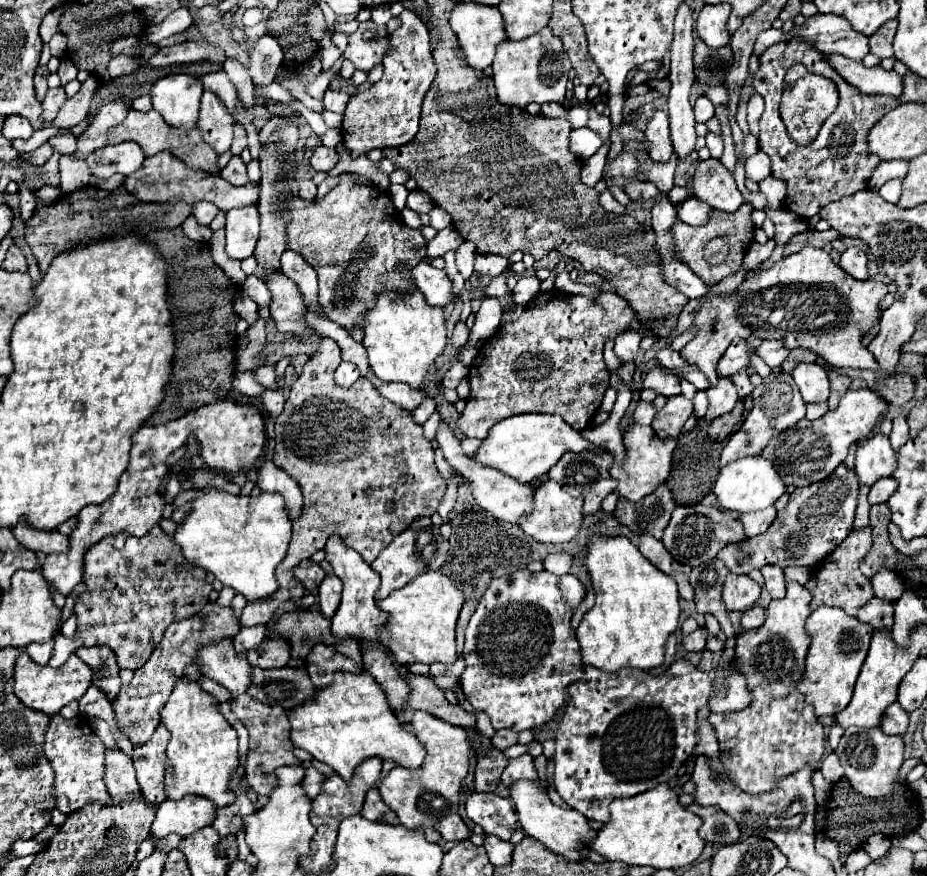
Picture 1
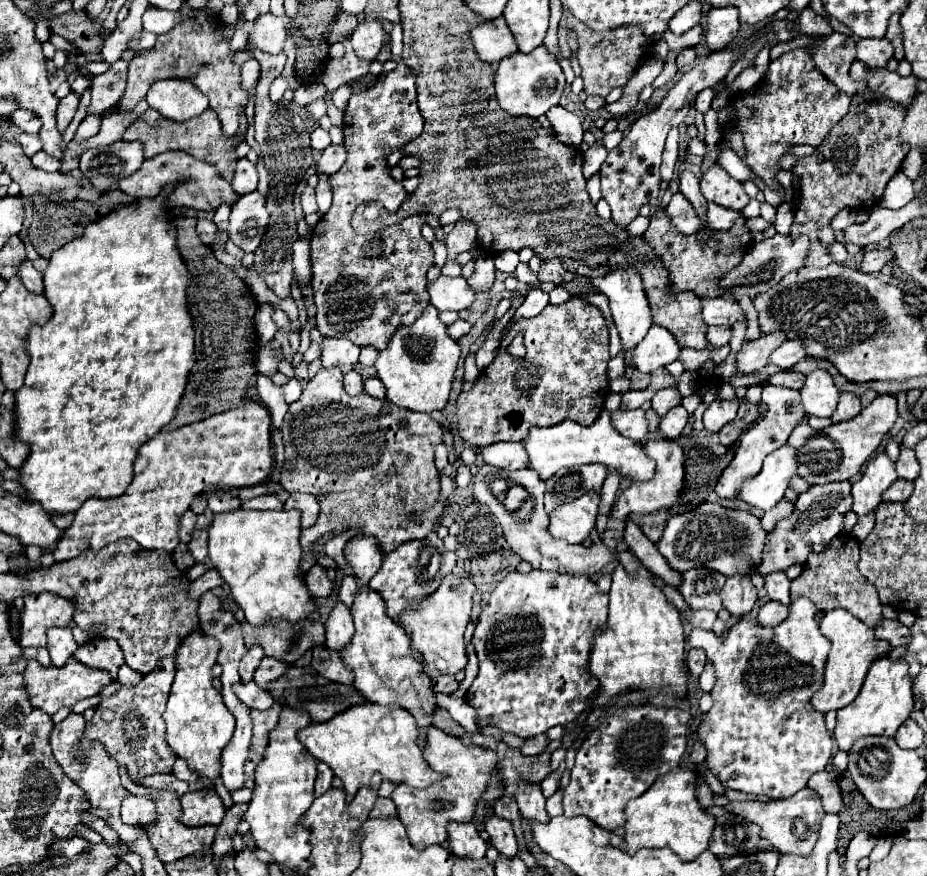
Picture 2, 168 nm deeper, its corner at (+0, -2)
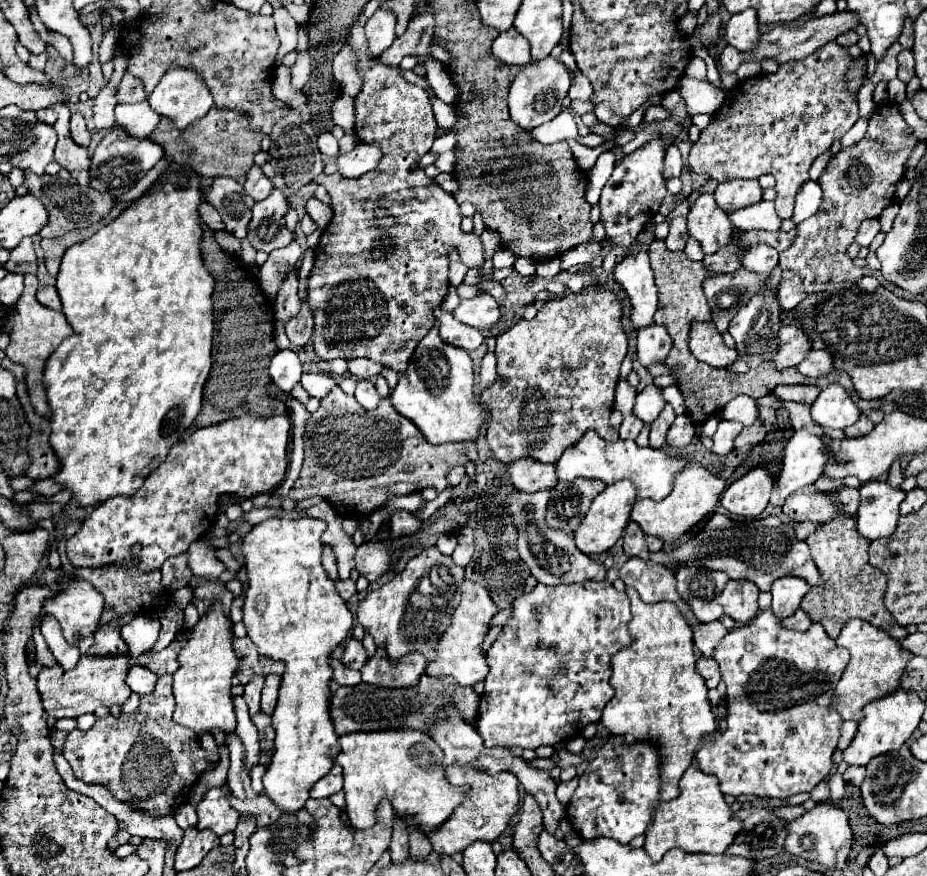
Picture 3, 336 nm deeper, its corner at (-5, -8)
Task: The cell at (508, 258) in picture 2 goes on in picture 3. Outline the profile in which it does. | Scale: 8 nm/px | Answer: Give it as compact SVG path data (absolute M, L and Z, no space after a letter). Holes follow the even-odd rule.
M501 247L501 249L495 251L495 255L491 257L491 261L493 261L493 267L497 267L497 269L501 269L501 267L513 267L515 253L511 253L509 249Z

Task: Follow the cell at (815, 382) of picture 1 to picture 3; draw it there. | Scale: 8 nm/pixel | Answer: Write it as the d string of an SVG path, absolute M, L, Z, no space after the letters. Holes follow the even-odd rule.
M833 383L819 393L817 401L813 403L811 415L821 427L845 429L861 417L861 411L851 401L847 391L839 383Z

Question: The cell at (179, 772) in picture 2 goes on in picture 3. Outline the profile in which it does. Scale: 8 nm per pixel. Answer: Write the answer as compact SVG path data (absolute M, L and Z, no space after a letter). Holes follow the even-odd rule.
M209 789L205 793L203 801L197 805L197 829L211 829L219 837L229 831L235 831L239 811L229 805L227 797L227 789Z

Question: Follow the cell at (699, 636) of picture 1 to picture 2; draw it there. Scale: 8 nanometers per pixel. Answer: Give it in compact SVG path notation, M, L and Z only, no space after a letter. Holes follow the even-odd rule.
M690 649L690 651L688 651L688 657L686 657L686 663L688 663L688 669L690 669L692 677L698 679L698 675L702 673L704 663L706 663L704 651L702 651L702 649Z

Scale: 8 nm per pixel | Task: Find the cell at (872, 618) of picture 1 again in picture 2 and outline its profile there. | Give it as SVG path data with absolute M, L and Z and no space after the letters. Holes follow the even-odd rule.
M882 619L880 625L874 627L874 635L876 635L876 639L886 639L890 643L890 647L910 641L910 629L896 619Z

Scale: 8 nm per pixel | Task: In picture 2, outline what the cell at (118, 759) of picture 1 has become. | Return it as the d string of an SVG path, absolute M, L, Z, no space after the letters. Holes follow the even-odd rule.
M128 793L122 803L122 821L128 825L142 825L146 827L156 819L156 805L148 795Z

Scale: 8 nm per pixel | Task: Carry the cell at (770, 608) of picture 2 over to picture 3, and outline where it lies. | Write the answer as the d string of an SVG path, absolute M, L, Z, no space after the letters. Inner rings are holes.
M797 609L797 613L795 613L795 615L791 615L791 617L783 619L783 625L785 625L787 629L805 631L805 629L809 629L809 625L813 625L813 621L811 621L811 617L809 617L803 609Z

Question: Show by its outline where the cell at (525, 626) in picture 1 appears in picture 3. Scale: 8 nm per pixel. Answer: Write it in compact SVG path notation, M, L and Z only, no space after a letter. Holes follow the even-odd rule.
M587 581L581 585L557 585L549 587L539 583L531 593L523 593L513 601L513 615L505 623L501 635L487 651L487 663L491 667L487 679L485 679L485 693L481 695L479 705L479 717L477 717L477 731L485 741L485 747L523 747L523 749L537 749L541 745L559 745L569 741L569 737L575 737L583 731L585 725L597 723L601 719L603 707L613 697L615 689L609 685L611 679L611 657L621 651L623 647L629 647L633 643L633 637L629 635L629 621L631 621L631 609L629 609L629 597L625 591L617 591L609 581Z

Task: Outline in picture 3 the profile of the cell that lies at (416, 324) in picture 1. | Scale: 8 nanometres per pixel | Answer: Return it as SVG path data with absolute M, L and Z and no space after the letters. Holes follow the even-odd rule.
M439 323L417 345L407 373L399 377L391 401L395 409L413 421L423 437L433 445L477 441L479 429L485 423L485 409L475 405L473 361L465 349L443 343L437 327Z

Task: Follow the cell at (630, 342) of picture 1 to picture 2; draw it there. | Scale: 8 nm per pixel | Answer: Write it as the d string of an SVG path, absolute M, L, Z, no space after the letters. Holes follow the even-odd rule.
M630 267L628 269L612 271L612 273L604 275L604 277L596 277L592 283L608 297L610 309L612 309L612 319L616 323L616 329L618 329L620 341L622 341L622 351L608 362L608 377L610 380L614 380L625 374L624 355L628 351L632 351L636 347L636 343L640 343L640 339L644 339L644 335L648 333L648 329L652 325L650 305L648 305L648 299L646 299L646 293L644 293L640 275L634 269L630 269Z

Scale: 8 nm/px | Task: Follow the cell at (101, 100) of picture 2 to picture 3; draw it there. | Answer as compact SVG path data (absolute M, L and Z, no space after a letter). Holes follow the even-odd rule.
M125 73L119 91L117 91L117 103L141 103L147 99L142 81L129 73Z

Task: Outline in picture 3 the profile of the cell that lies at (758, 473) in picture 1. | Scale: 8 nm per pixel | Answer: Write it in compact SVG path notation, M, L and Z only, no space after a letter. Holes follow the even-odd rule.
M809 431L793 433L793 437L785 445L783 469L775 479L771 505L783 505L783 501L799 487L815 483L823 475L825 465L831 459L833 457L829 455L829 449L821 441L821 437Z

